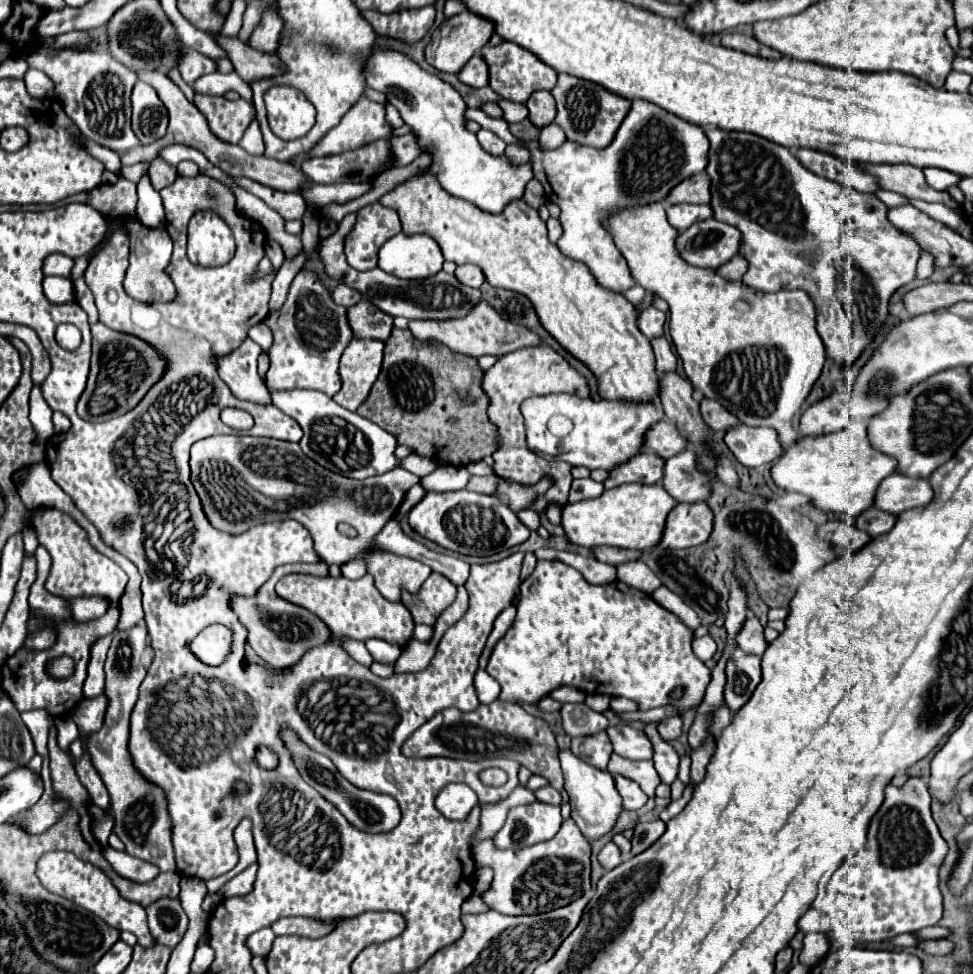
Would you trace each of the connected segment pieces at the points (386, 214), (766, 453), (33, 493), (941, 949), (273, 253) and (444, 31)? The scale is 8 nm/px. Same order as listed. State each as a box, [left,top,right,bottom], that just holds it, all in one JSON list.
[[345,202,401,270],[725,426,783,468],[18,462,141,586],[919,938,955,954],[265,240,283,270],[429,10,493,74]]

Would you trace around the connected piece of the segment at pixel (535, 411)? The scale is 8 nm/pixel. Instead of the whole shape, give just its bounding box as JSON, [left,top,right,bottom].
[521,394,665,472]

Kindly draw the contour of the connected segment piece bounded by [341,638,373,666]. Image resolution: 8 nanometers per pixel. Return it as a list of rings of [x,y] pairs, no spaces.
[[[341,638],[341,646],[343,646],[343,650],[347,650],[347,654],[349,654],[355,662],[359,662],[359,664],[363,664],[363,666],[371,666],[373,658],[371,658],[371,654],[369,654],[369,650],[365,648],[363,642],[351,640],[351,638]]]

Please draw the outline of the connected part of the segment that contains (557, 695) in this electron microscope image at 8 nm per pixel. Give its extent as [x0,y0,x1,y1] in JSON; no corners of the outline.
[549,686,585,704]

